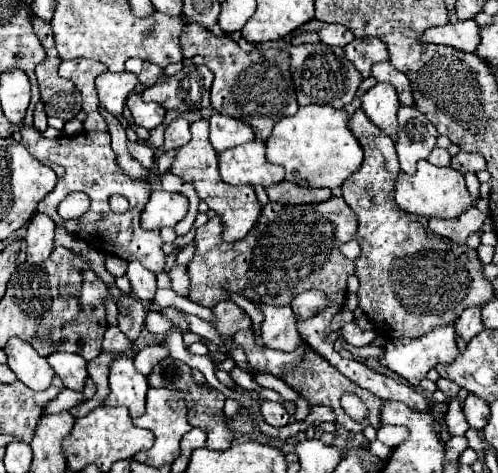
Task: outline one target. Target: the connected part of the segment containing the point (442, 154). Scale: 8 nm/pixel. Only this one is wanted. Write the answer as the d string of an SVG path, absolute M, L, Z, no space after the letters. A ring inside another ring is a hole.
M435 146L433 150L431 150L431 154L429 154L429 158L427 158L431 164L437 164L437 166L449 166L449 162L451 162L451 156L449 156L449 152L445 150L445 148L439 148L439 146Z

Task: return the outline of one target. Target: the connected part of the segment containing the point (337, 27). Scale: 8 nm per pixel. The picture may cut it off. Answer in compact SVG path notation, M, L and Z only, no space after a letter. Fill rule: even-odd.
M325 24L321 30L319 30L319 38L321 42L325 44L331 44L331 46L345 46L349 42L355 40L353 32L349 28L345 28L343 24Z

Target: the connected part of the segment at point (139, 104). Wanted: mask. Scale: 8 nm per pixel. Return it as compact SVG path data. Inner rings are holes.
M131 94L127 98L127 108L131 110L133 114L133 122L137 126L143 126L147 130L153 130L157 128L163 118L165 118L165 108L161 104L155 104L155 102L143 102L139 94Z

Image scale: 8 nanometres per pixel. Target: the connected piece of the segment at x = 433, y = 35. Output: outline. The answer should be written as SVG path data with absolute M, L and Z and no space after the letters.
M457 20L455 24L427 28L419 40L421 44L443 44L463 52L475 52L479 46L479 26L475 20Z

